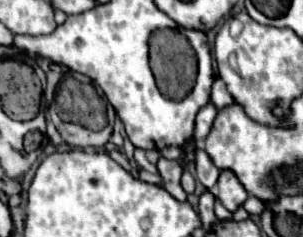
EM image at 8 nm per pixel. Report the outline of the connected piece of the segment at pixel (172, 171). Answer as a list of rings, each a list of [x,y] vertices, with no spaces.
[[[159,159],[159,163],[157,163],[157,169],[159,169],[159,175],[161,175],[161,179],[163,179],[163,187],[175,197],[175,199],[179,199],[179,201],[187,201],[187,193],[183,191],[183,187],[181,187],[181,175],[183,175],[183,171],[185,171],[185,165],[181,163],[181,159],[175,159],[175,161],[169,161],[169,159]]]

